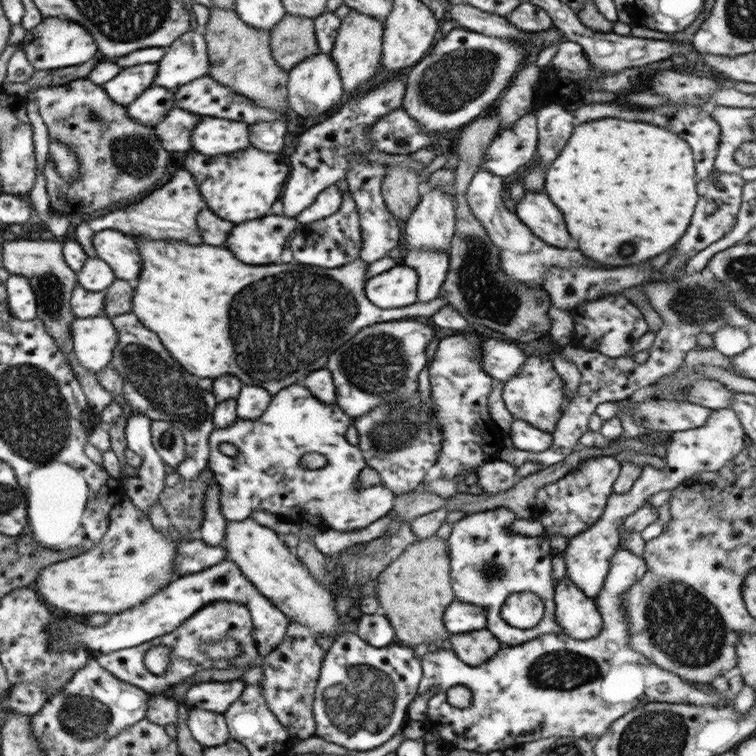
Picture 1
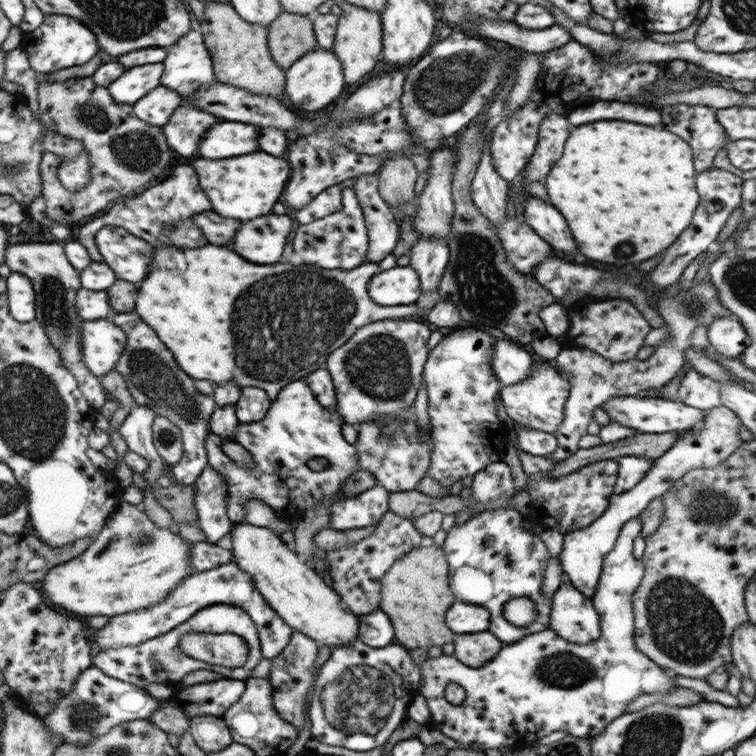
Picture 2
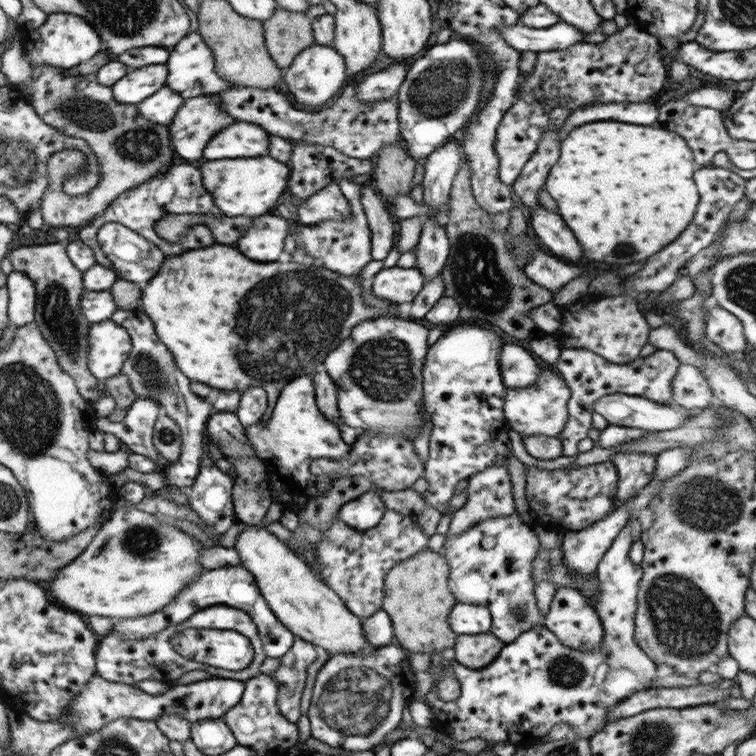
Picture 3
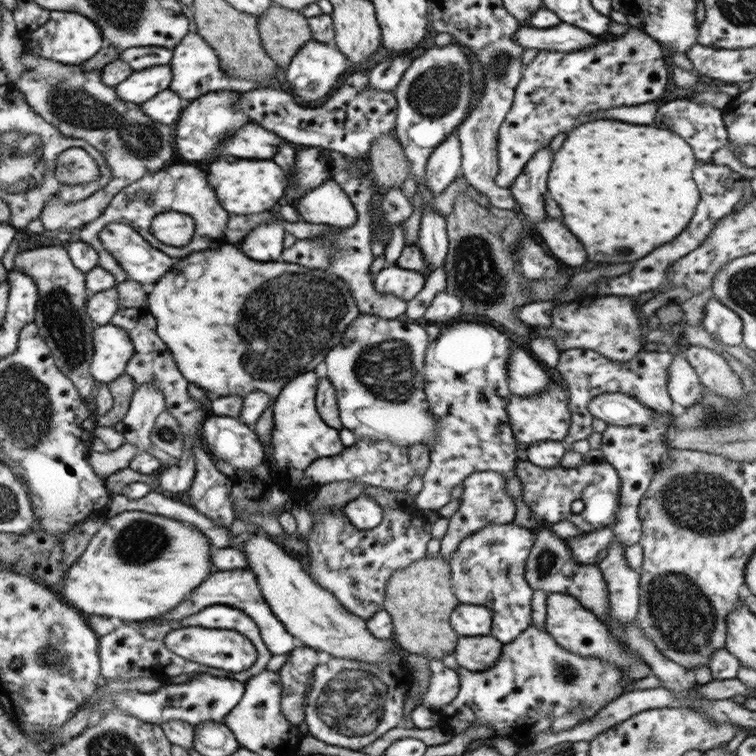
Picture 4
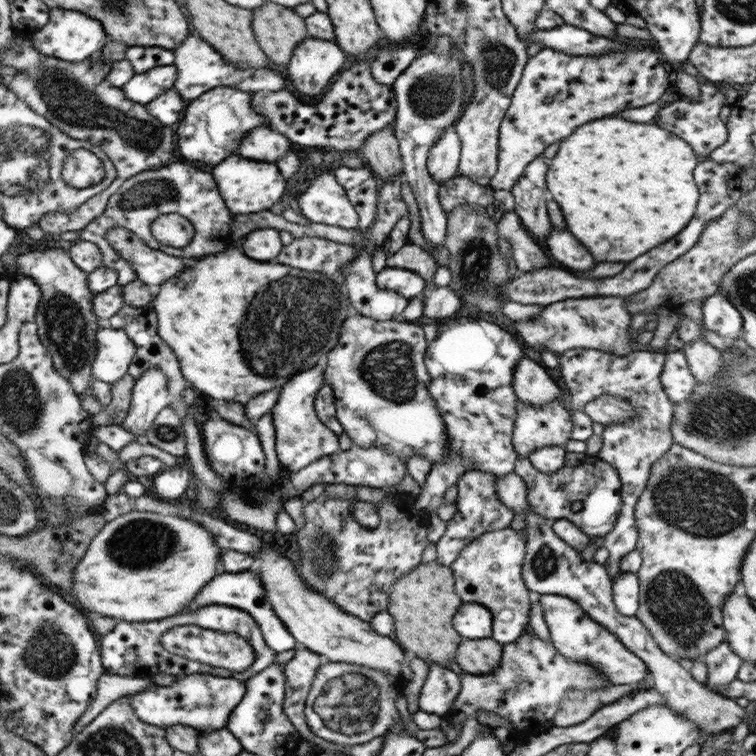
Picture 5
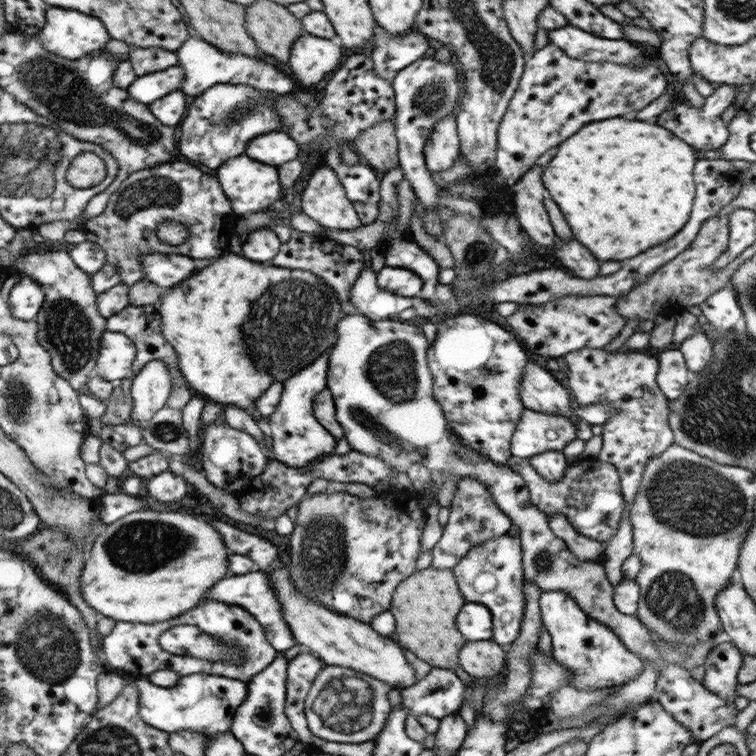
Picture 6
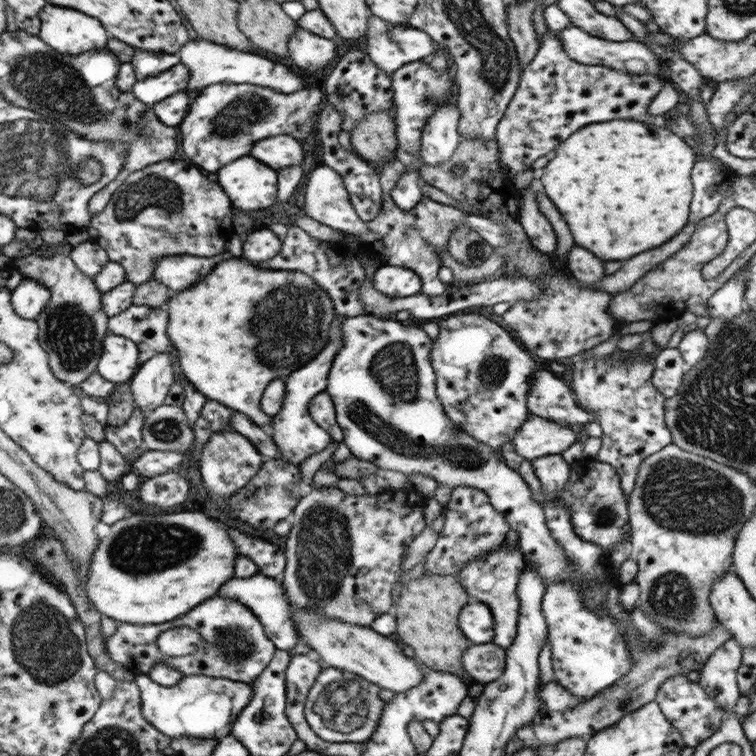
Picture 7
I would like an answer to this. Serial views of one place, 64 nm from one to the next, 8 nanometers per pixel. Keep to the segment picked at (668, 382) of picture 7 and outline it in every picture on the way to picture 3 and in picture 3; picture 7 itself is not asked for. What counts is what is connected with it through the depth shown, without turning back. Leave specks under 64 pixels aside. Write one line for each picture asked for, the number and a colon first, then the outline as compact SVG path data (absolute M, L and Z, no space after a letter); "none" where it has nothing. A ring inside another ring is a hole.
3: M691 364L677 366L677 372L671 380L671 402L683 406L685 410L719 404L719 400L711 394L705 376Z
4: M673 356L667 372L667 394L671 402L681 404L683 408L693 406L699 402L703 390L693 366L683 356Z
5: M669 350L665 352L663 370L659 376L659 384L667 396L669 402L679 404L691 396L691 390L695 388L695 378L689 372L687 358L681 350Z
6: M665 350L657 356L659 360L659 368L657 368L657 388L659 392L669 400L677 400L683 392L683 388L687 388L687 380L689 380L689 370L685 364L685 358L679 350Z

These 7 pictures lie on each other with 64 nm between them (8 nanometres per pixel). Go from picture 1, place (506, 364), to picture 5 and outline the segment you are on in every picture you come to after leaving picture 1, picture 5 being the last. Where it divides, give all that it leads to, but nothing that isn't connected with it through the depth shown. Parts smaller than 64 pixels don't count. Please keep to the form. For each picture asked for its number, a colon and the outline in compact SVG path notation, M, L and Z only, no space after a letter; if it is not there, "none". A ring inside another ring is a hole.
2: M493 340L491 366L493 366L493 372L499 380L499 384L511 386L531 374L533 356L531 356L529 348L523 348L515 342L511 344L505 340Z
3: M515 344L503 346L499 354L499 368L503 376L503 386L507 390L525 390L539 380L541 370L537 368L535 358L529 354L531 352Z
4: M517 346L513 348L511 358L507 362L507 376L509 376L507 386L511 396L519 396L519 398L539 396L541 392L545 392L547 382L551 382L543 372L541 362L537 362Z
5: M527 356L519 360L515 366L515 380L511 382L513 394L519 402L543 406L547 402L559 402L565 392L555 386L555 382L547 376L541 364L535 364Z

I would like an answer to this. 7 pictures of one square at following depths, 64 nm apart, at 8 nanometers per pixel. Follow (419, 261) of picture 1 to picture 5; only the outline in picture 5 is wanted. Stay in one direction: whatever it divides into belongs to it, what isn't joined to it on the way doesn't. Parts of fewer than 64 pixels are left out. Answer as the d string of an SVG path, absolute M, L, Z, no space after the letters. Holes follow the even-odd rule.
M451 50L445 56L425 54L415 58L393 82L395 92L395 122L393 134L399 142L399 154L403 162L403 182L409 184L421 214L421 234L431 244L431 248L445 248L447 234L447 214L441 210L437 200L437 182L427 172L427 154L441 138L441 132L455 124L463 112L463 84L461 84L461 54Z

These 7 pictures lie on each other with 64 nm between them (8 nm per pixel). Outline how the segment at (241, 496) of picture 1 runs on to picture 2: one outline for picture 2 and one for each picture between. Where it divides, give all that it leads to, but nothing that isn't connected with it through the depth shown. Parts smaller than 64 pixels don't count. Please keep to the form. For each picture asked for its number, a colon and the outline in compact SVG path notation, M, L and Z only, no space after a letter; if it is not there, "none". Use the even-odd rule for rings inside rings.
2: M295 380L287 384L275 398L275 402L269 406L267 414L259 422L251 424L239 424L235 428L235 434L229 436L235 444L241 444L245 450L249 450L253 458L253 466L237 466L233 464L227 454L221 452L223 438L217 434L209 434L205 440L207 448L207 464L215 468L227 488L229 488L229 504L227 504L227 516L233 524L239 524L245 514L245 502L259 498L267 506L271 506L277 514L289 510L291 514L301 514L315 504L321 504L321 500L329 500L337 496L337 502L329 506L331 510L331 524L329 530L335 532L347 532L347 530L361 530L371 528L371 524L379 524L383 514L389 512L389 492L385 488L373 486L367 492L361 492L353 498L339 498L341 484L357 470L357 450L353 444L343 440L341 436L343 418L335 410L325 410L311 394L305 380ZM309 458L325 458L329 462L329 468L323 472L311 472L305 462Z

